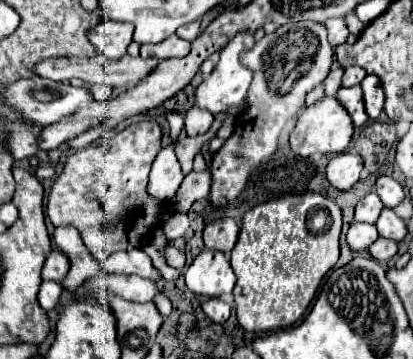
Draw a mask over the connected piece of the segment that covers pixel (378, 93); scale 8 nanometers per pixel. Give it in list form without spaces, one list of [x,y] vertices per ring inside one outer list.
[[[367,75],[365,81],[361,83],[361,87],[363,87],[363,93],[365,93],[367,115],[369,115],[369,119],[377,119],[379,113],[383,111],[383,103],[385,103],[381,79],[377,75]]]

